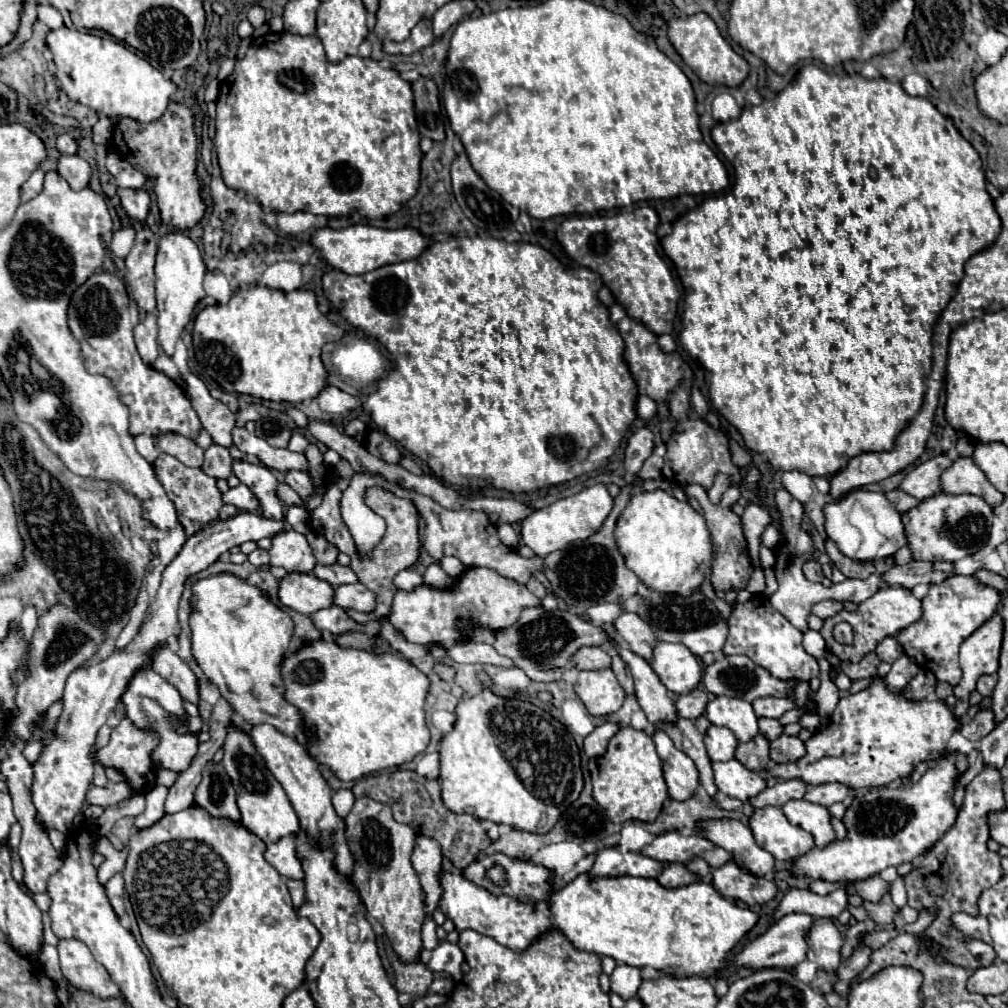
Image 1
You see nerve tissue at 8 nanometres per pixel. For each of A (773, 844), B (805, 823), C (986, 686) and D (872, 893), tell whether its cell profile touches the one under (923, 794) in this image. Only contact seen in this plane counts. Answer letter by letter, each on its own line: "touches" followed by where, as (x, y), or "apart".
A: touches (800, 855)
B: touches (826, 845)
C: apart
D: touches (866, 879)

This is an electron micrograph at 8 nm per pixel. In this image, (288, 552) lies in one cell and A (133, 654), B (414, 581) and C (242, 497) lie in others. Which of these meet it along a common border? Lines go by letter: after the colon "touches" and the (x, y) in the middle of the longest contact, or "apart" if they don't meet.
A: touches (279, 532)
B: apart
C: apart

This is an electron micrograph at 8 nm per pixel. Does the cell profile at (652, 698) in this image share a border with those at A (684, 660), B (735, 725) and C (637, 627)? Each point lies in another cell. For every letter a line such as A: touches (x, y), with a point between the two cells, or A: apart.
A: touches (659, 679)
B: apart
C: touches (632, 650)

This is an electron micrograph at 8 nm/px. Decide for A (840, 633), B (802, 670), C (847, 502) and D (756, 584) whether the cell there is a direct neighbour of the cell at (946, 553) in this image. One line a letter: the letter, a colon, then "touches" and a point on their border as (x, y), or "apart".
A: apart
B: apart
C: touches (904, 529)
D: apart

